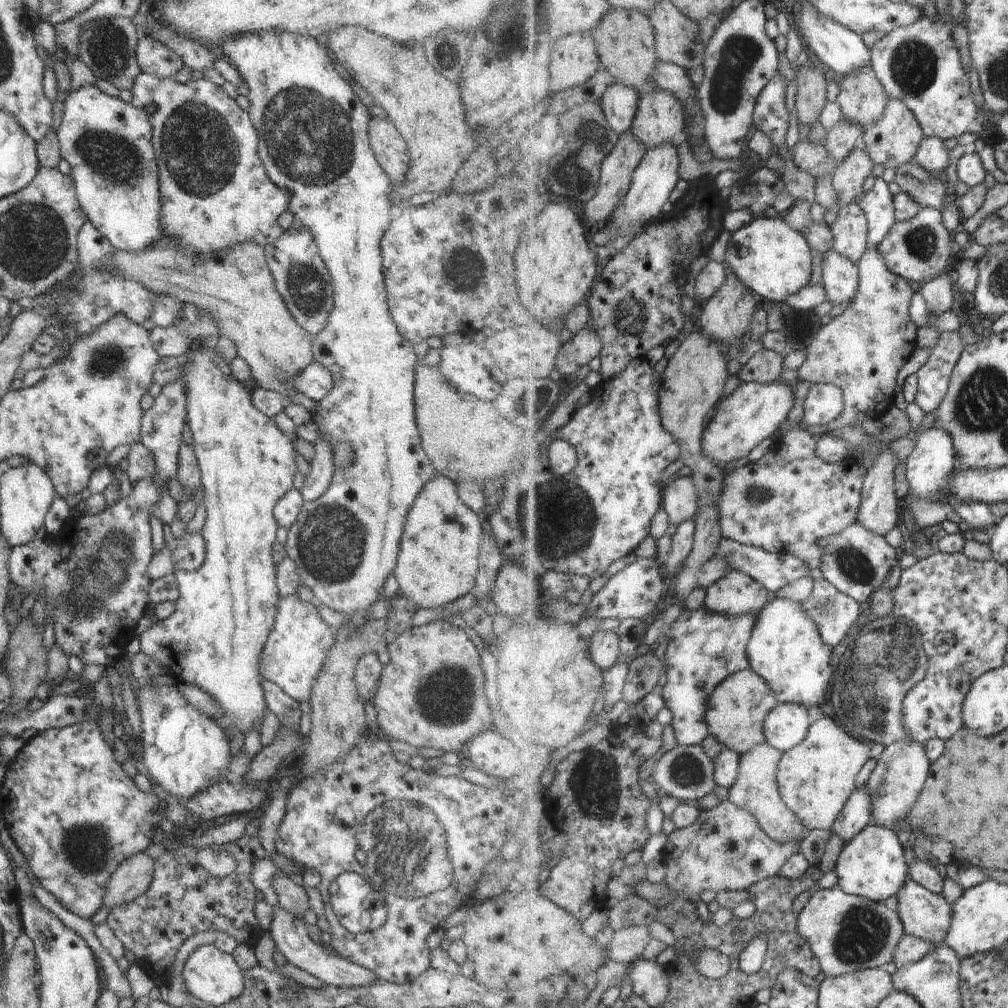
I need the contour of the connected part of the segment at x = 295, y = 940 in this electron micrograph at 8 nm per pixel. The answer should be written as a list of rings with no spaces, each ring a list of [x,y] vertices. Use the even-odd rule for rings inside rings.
[[[279,904],[273,906],[273,913],[270,934],[277,950],[284,954],[286,961],[295,964],[302,970],[306,970],[318,980],[325,982],[326,985],[350,988],[375,984],[374,979],[377,977],[372,971],[342,958],[321,942],[317,943],[312,940],[308,935],[307,926],[302,915],[293,915],[291,912],[285,911]]]

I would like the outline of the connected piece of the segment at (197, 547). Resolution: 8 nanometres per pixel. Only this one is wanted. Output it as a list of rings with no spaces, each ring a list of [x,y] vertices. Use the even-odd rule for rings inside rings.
[[[170,528],[163,532],[165,546],[174,559],[175,571],[196,572],[205,561],[205,540],[202,533],[185,531],[181,537],[172,535]]]

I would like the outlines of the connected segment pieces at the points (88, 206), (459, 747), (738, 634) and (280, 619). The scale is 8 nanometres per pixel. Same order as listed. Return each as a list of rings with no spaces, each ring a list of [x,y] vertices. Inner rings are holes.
[[[93,84],[72,89],[68,97],[63,100],[63,104],[63,119],[56,134],[61,158],[71,166],[70,176],[75,184],[77,202],[87,214],[87,220],[110,241],[114,249],[141,251],[153,245],[163,233],[159,223],[160,186],[151,143],[152,127],[148,122],[148,116],[130,103],[106,95]]]
[[[443,620],[434,621],[427,625],[422,625],[421,627],[412,627],[402,634],[399,634],[392,643],[387,645],[387,650],[383,658],[385,665],[376,687],[375,697],[371,700],[376,709],[377,725],[380,732],[379,735],[370,733],[370,729],[366,726],[362,739],[368,738],[371,741],[378,741],[379,739],[386,739],[389,737],[390,740],[402,741],[417,749],[423,746],[424,748],[430,746],[430,748],[438,748],[438,750],[442,750],[442,752],[463,754],[466,744],[481,732],[488,731],[488,728],[492,728],[492,714],[490,714],[490,706],[488,706],[488,700],[486,700],[486,694],[484,694],[486,676],[484,676],[484,670],[482,670],[482,660],[480,660],[480,654],[478,654],[476,646],[468,639],[468,636],[463,630]]]
[[[708,607],[685,608],[669,630],[663,658],[662,695],[673,714],[671,731],[677,734],[680,745],[702,745],[712,734],[707,719],[708,703],[725,680],[752,668],[749,647],[758,622],[756,613],[734,616],[711,611]]]
[[[297,594],[280,595],[272,630],[260,653],[259,671],[262,680],[274,682],[299,703],[309,700],[326,651],[334,642],[334,631],[318,613],[315,602],[303,601]]]

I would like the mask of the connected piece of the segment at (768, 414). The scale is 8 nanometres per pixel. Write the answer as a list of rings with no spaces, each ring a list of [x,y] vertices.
[[[784,372],[778,380],[771,383],[743,381],[734,393],[720,401],[716,409],[716,416],[713,416],[709,422],[707,434],[704,435],[703,440],[703,452],[706,458],[725,468],[727,462],[749,456],[749,452],[752,452],[760,443],[773,436],[778,436],[779,430],[794,410],[797,399],[798,393],[795,392],[795,386],[787,381]]]

